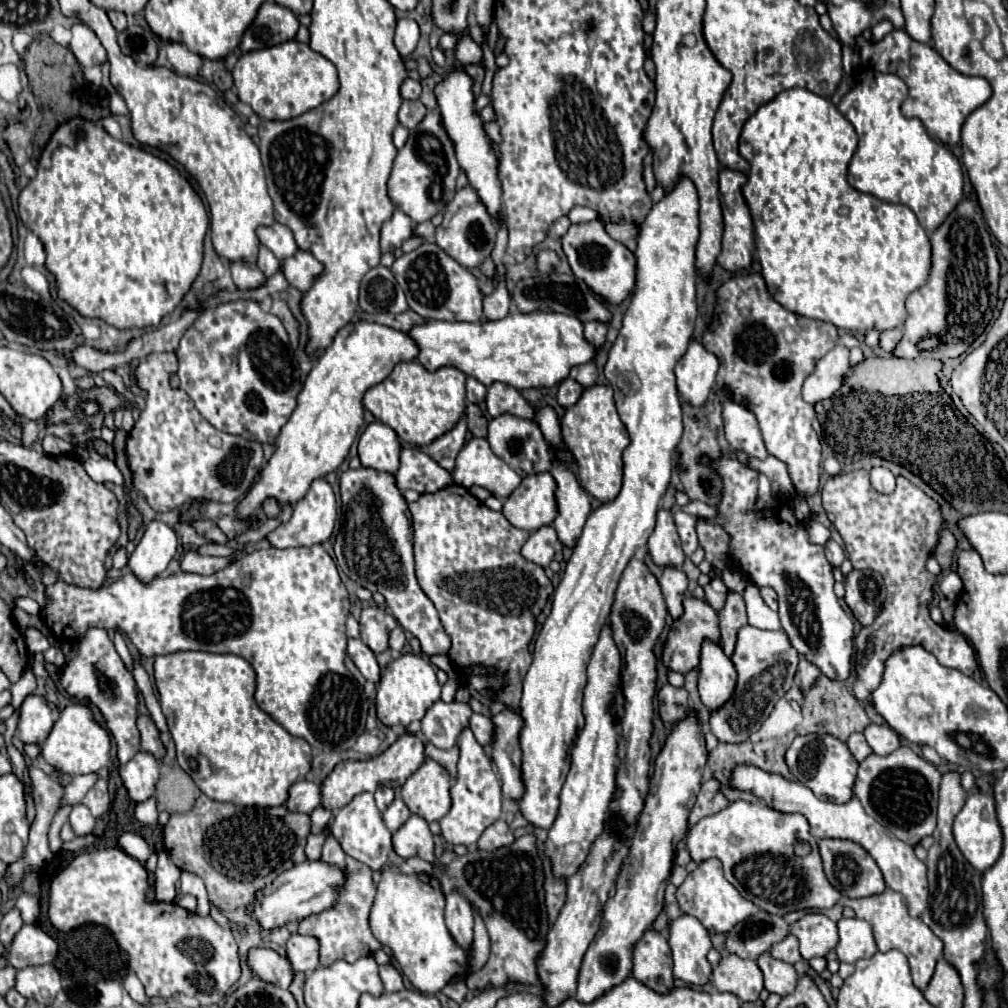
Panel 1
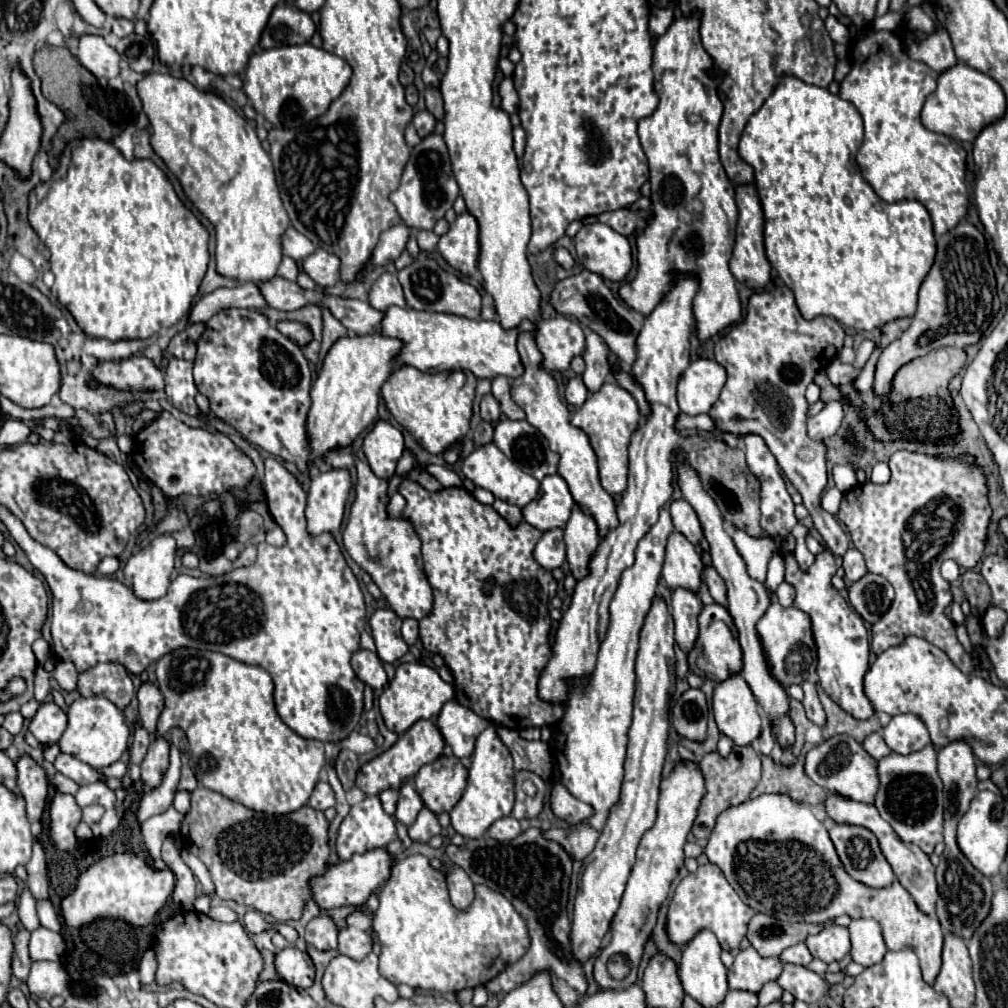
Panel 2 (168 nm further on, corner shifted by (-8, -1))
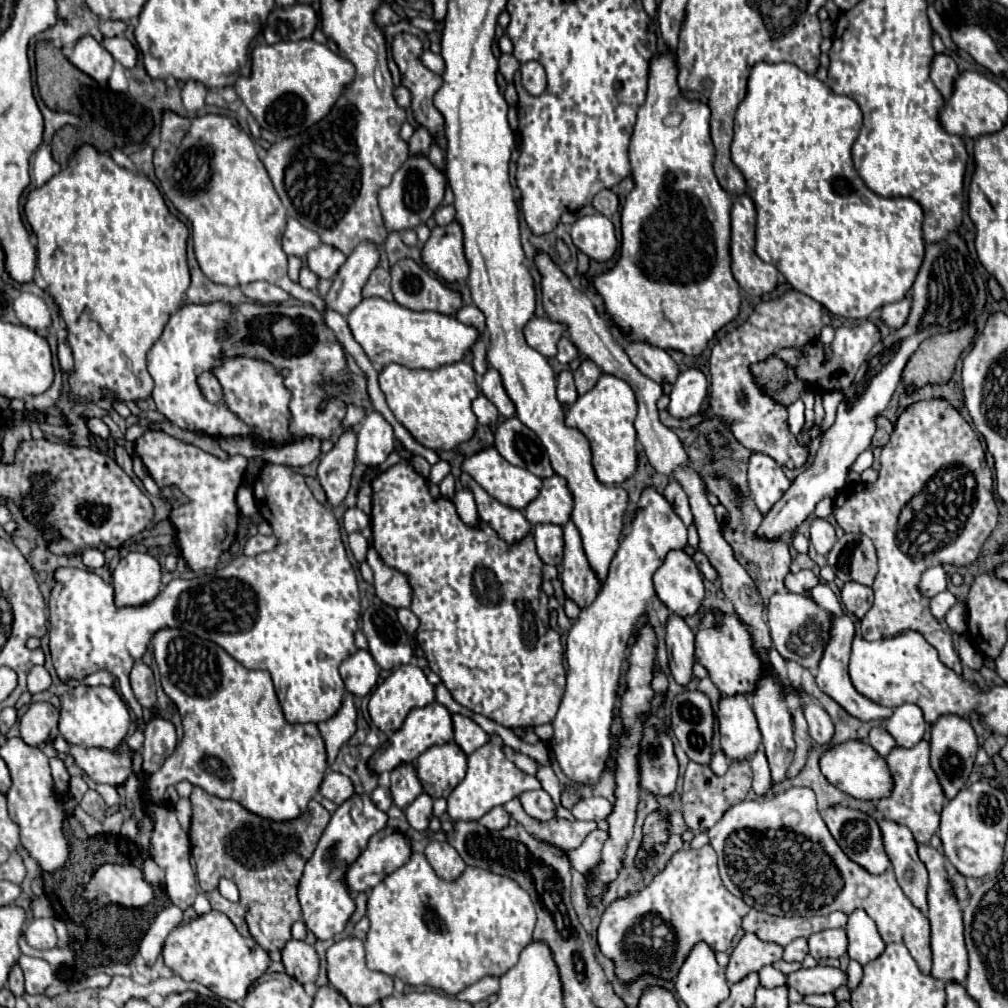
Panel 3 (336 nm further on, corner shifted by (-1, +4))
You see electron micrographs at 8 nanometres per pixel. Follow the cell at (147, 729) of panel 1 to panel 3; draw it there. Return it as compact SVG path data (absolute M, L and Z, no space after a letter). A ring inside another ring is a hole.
M143 660L135 662L129 680L131 680L131 688L133 688L137 702L143 708L153 708L157 702L157 694L155 694L155 682L153 682L151 668Z

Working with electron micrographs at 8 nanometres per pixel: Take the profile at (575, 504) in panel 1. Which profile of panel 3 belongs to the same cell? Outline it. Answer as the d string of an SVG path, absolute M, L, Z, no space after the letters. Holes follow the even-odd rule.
M567 522L563 526L563 532L565 532L565 556L561 572L563 590L567 598L571 598L579 608L583 608L595 600L599 592L599 580L585 558L581 536L575 524Z

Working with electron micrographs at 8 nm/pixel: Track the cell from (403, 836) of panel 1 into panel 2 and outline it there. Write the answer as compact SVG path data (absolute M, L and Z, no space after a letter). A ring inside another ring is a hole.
M422 809L418 813L418 819L408 827L408 835L416 843L428 843L432 835L440 835L440 823L438 817L430 809Z

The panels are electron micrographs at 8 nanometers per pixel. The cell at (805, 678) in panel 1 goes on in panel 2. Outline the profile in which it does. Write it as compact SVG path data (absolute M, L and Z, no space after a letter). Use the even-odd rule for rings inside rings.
M804 681L802 683L802 689L804 689L804 709L806 709L806 715L812 723L816 725L824 725L826 723L826 715L824 715L824 709L818 701L818 693L816 693L816 683L812 681Z

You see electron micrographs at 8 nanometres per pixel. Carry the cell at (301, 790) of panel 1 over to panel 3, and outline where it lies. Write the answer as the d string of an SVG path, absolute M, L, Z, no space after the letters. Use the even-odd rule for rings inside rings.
M329 772L329 774L325 776L319 792L321 792L325 798L333 800L337 806L343 804L347 798L351 798L351 796L355 794L353 782L351 782L347 776L339 774L339 772Z

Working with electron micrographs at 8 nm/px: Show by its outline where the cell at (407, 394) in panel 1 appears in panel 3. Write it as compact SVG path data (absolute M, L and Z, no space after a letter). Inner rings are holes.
M465 360L439 366L437 370L411 370L401 364L387 364L379 374L379 386L395 418L425 448L455 450L475 432L477 418L471 402L479 396L479 390L475 370Z

